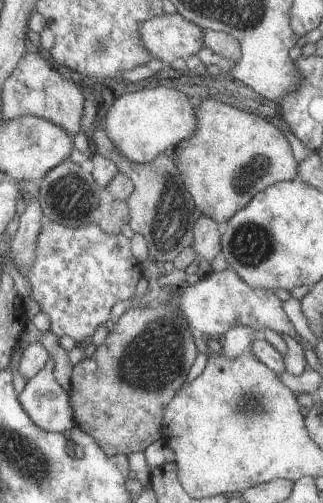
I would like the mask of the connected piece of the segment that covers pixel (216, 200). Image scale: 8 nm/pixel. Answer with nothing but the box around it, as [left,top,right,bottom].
[171,98,296,262]

